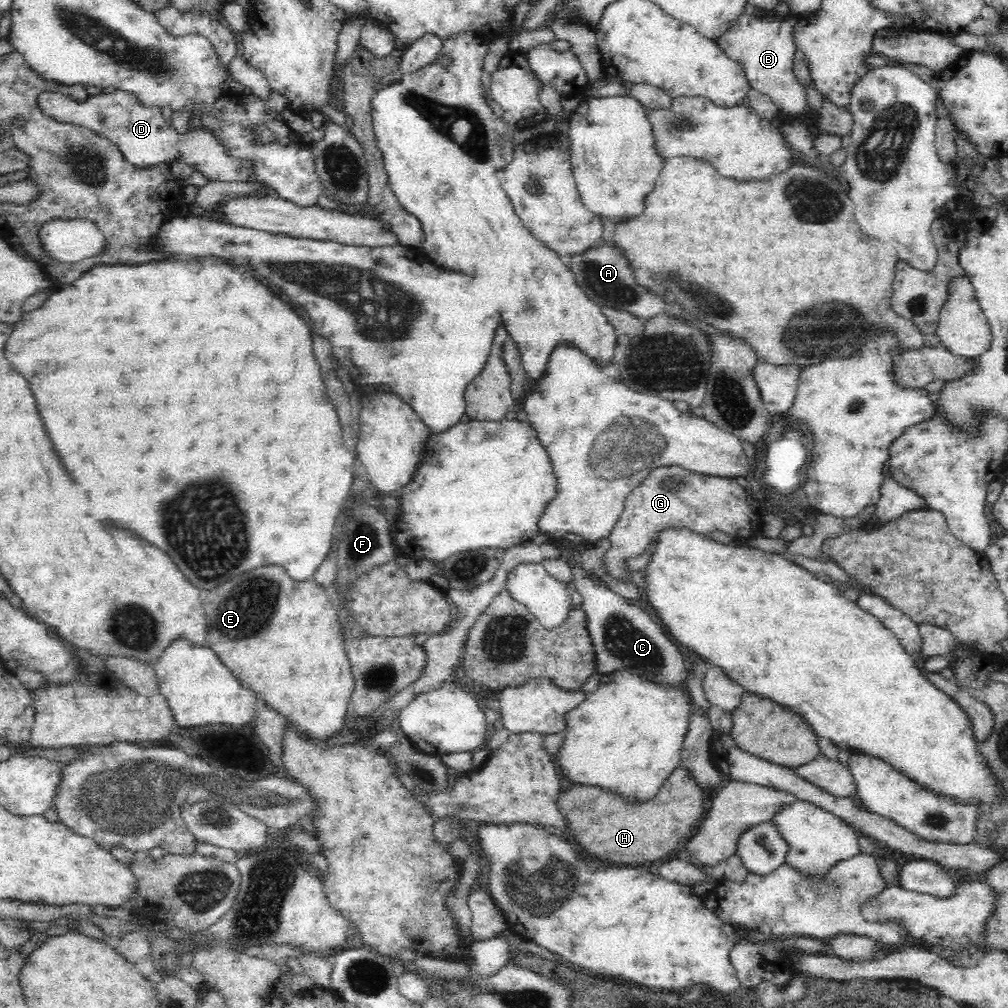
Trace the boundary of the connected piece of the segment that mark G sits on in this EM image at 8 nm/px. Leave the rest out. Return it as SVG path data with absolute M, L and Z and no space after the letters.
M681 466L656 468L627 496L620 520L609 536L611 547L603 558L605 570L614 580L626 581L630 576L626 560L642 556L662 530L685 528L706 535L720 530L734 536L738 530L750 528L750 514L752 508L748 505L746 491L736 478L704 475Z

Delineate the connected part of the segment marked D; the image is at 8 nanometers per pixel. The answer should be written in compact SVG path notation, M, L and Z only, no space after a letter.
M116 89L108 94L102 92L90 95L84 102L76 102L72 97L60 93L43 92L38 96L37 103L46 116L58 122L87 128L102 138L111 140L124 155L126 162L138 168L152 167L162 162L170 163L179 158L194 170L202 172L210 181L248 182L256 176L252 165L226 153L224 143L216 137L214 131L201 127L180 134L171 121L166 121L160 107L143 105L132 92Z

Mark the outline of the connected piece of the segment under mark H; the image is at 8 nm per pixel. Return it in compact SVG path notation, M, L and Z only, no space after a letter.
M679 765L654 800L626 806L625 796L618 798L610 792L604 796L600 788L574 785L558 795L557 807L568 823L564 832L586 855L602 862L641 866L670 854L678 846L697 820L704 816L702 800L703 788L698 787L687 769Z

